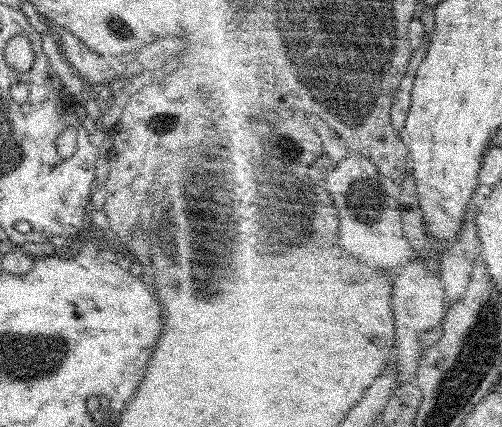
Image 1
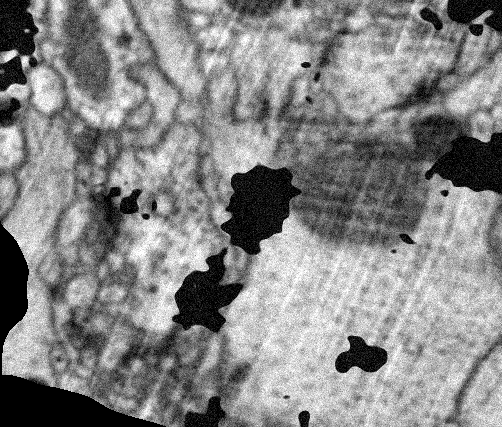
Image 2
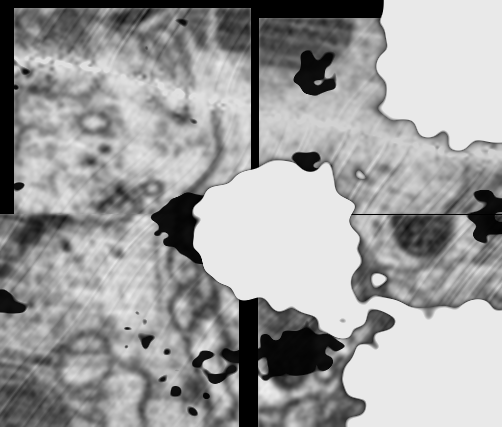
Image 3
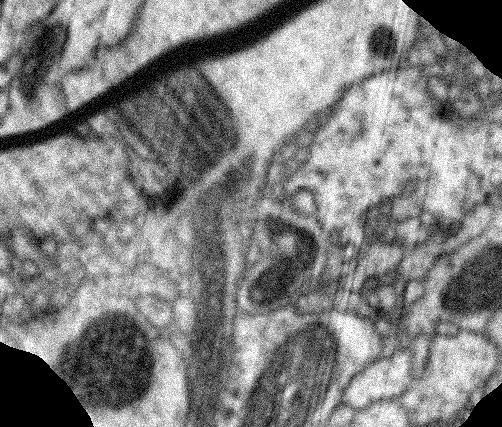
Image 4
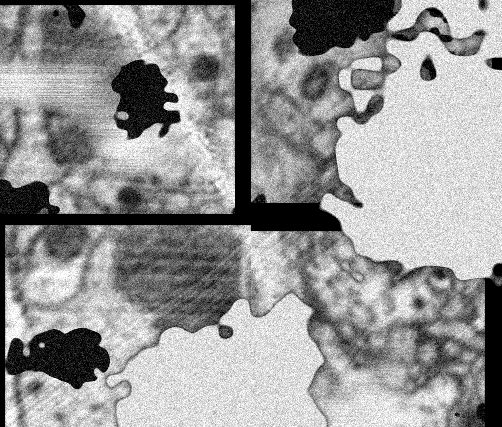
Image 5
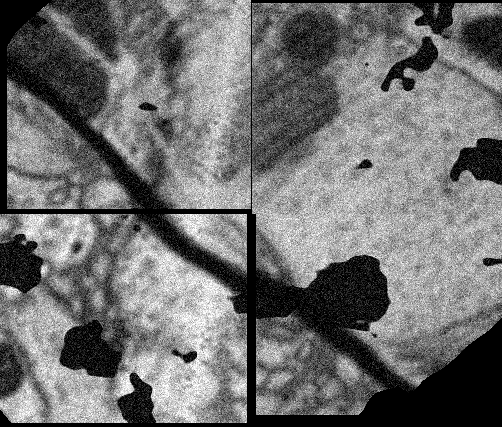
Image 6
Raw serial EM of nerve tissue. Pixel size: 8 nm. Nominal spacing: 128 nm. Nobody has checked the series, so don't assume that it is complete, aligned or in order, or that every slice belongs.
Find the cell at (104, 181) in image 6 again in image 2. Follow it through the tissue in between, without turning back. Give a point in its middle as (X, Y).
(164, 99)

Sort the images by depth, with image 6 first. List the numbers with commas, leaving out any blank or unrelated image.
6, 2, 4, 3, 5, 1

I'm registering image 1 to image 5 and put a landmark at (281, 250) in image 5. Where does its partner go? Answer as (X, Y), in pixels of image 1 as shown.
(117, 152)

